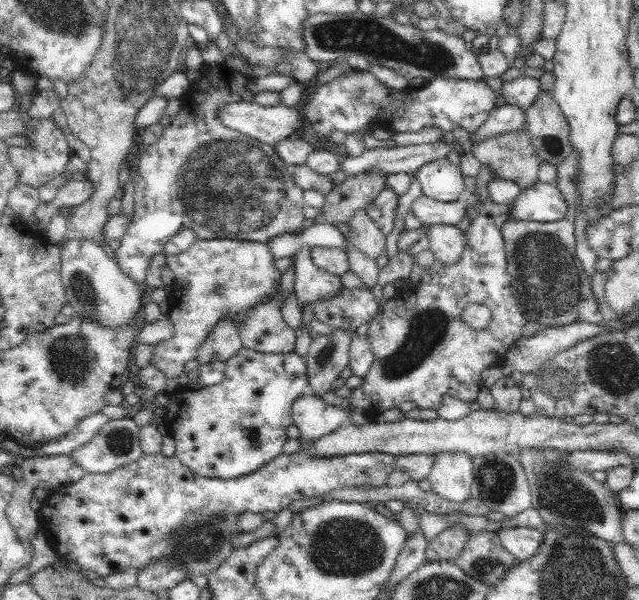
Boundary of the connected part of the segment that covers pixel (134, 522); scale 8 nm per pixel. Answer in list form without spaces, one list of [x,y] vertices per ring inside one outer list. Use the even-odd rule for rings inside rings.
[[[303,450],[287,454],[284,451],[276,456],[273,460],[266,462],[252,473],[237,477],[237,478],[217,478],[195,474],[190,468],[187,468],[178,458],[167,456],[164,454],[143,454],[139,460],[117,468],[113,472],[96,473],[87,471],[79,481],[67,481],[58,487],[54,487],[51,492],[48,492],[47,497],[41,501],[42,507],[39,510],[39,522],[41,522],[41,532],[45,534],[47,541],[51,544],[53,550],[61,559],[61,561],[75,562],[80,565],[85,571],[91,571],[98,574],[100,577],[107,575],[119,574],[126,570],[133,569],[135,571],[144,570],[148,565],[157,563],[158,561],[171,561],[175,566],[181,567],[185,571],[185,579],[190,579],[198,576],[208,576],[215,573],[231,557],[231,554],[236,550],[232,539],[242,533],[238,528],[239,517],[244,512],[252,512],[253,514],[264,514],[269,511],[281,511],[286,507],[289,508],[291,502],[301,500],[301,498],[313,498],[341,490],[343,488],[363,488],[363,486],[387,486],[387,478],[395,470],[395,456],[384,452],[368,452],[344,454],[335,456],[313,455],[313,453],[305,453]]]

